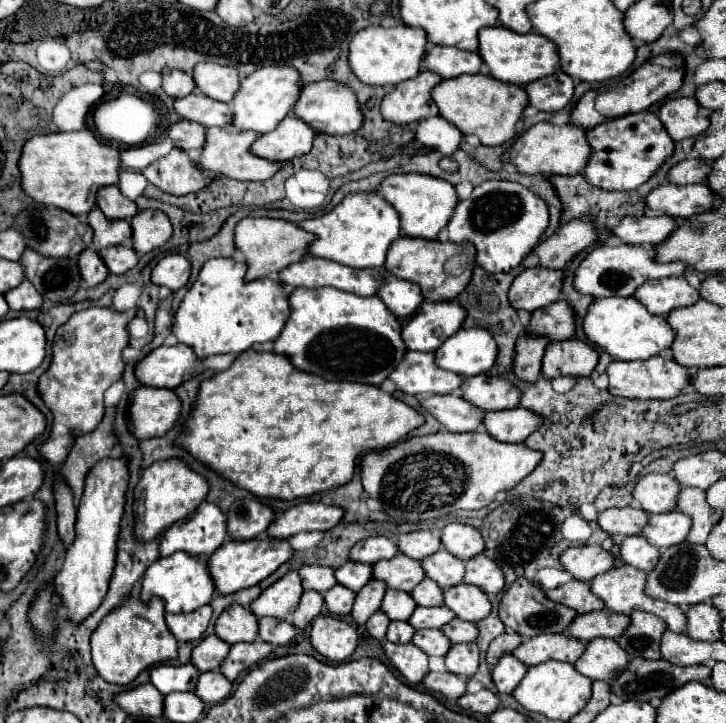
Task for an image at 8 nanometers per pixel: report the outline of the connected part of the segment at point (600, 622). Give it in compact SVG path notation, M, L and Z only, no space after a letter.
M610 610L600 612L588 612L578 616L572 626L568 628L570 636L590 642L594 638L620 638L624 630L628 628L628 616L624 614L612 614Z

